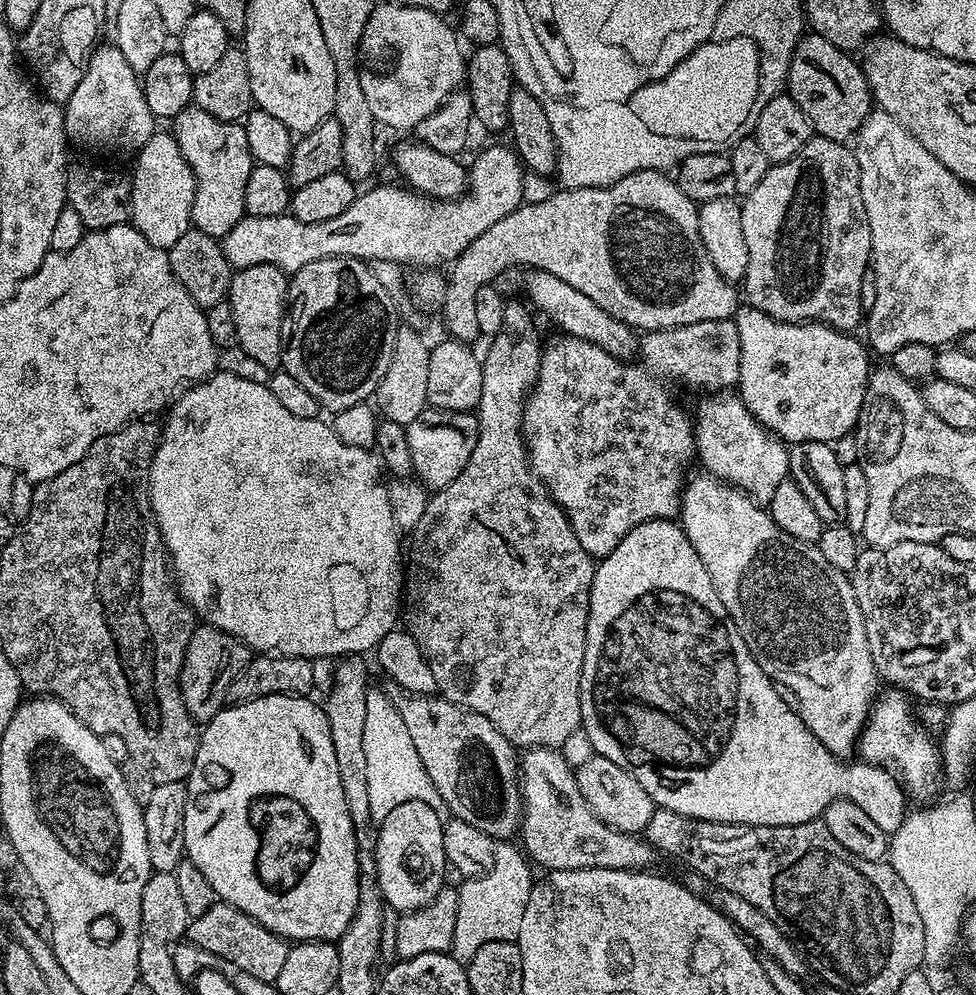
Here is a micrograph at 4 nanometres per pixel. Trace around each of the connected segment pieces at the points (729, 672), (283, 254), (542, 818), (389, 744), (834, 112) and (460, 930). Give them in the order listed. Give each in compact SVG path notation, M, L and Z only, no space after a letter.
M647 520L629 532L618 542L611 556L605 556L596 564L596 573L592 579L592 593L588 595L588 625L584 639L584 665L580 675L580 723L589 735L594 753L607 754L618 766L622 766L650 794L653 805L674 810L683 816L695 820L713 820L719 824L739 824L741 826L790 826L805 824L811 820L820 820L826 806L835 800L854 802L878 826L878 830L894 833L902 826L906 815L904 800L906 793L899 780L878 764L859 762L848 764L847 759L830 754L814 734L802 722L795 708L786 706L782 698L778 698L776 684L758 666L758 662L750 654L744 644L742 634L738 634L738 626L726 614L726 606L722 606L722 598L718 598L718 590L714 590L714 582L710 582L710 574L706 574L706 566L702 566L702 558L688 541L683 527L679 523L667 520Z
M492 144L480 152L480 157L473 162L472 168L467 169L468 183L466 190L453 200L433 200L400 186L395 188L392 184L380 184L369 192L361 191L338 218L329 218L327 222L298 222L291 214L271 216L270 218L258 218L245 214L230 230L230 234L222 237L224 253L232 263L233 269L239 270L246 266L278 266L285 274L291 274L302 270L309 262L318 262L318 258L330 258L331 256L353 256L365 262L378 260L391 260L397 265L417 264L420 270L436 270L441 266L451 265L467 248L471 248L483 232L491 232L497 226L511 217L512 211L525 203L524 182L526 168L517 156L514 147L504 144Z
M529 748L519 757L518 779L522 793L522 836L524 832L524 848L533 861L544 867L544 870L574 870L575 868L629 868L632 870L641 867L640 860L632 856L632 847L637 837L627 832L617 832L603 824L590 810L590 806L582 798L576 785L574 768L567 763L561 753L554 748Z
M369 691L366 698L362 746L366 746L366 778L370 782L370 814L373 821L384 820L394 806L415 800L426 802L426 806L441 814L448 812L442 794L438 794L438 786L434 786L430 774L426 774L422 766L422 758L418 758L418 750L410 738L410 730L406 730L406 722L402 722L398 710L384 697L383 691Z
M815 34L801 36L796 44L796 55L792 57L788 67L786 92L794 102L798 102L802 114L806 114L806 118L812 124L815 135L841 142L851 141L868 113L873 111L874 101L872 91L868 89L868 78L864 75L863 67L857 61L855 64L852 59L853 57L849 53L843 52L838 46L834 46L834 42Z
M512 848L506 849L505 852L503 849L497 855L490 871L463 881L460 897L455 897L454 900L456 925L450 949L451 955L457 960L472 960L487 940L515 941L519 937L522 930L522 914L526 914L526 902L532 893L534 875L532 876L531 870L528 869L529 861L517 852Z

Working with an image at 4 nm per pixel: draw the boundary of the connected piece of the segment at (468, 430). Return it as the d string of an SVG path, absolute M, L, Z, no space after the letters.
M433 411L414 418L405 427L406 441L409 442L412 471L429 489L439 490L454 482L466 466L468 456L474 448L478 434L478 416L471 412Z

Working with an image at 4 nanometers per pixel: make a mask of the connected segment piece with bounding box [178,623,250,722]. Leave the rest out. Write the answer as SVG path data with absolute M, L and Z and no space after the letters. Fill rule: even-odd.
M201 623L192 632L190 646L184 655L183 665L178 673L180 679L179 691L182 693L188 705L188 714L193 721L207 722L216 715L217 705L212 705L208 699L220 688L220 675L224 668L229 677L233 677L244 671L250 659L250 649L238 638L226 634L219 628L210 624ZM196 700L204 700L199 704Z

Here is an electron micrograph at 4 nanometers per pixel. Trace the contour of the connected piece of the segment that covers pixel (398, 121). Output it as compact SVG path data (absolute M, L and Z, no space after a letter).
M390 2L377 3L372 9L366 30L360 39L360 54L366 58L366 70L361 71L360 77L366 102L370 102L374 118L383 127L385 124L388 128L415 129L422 118L434 114L437 108L444 105L445 98L465 83L466 52L460 49L457 29L453 25L451 28L444 19L438 12L414 6L394 6Z

